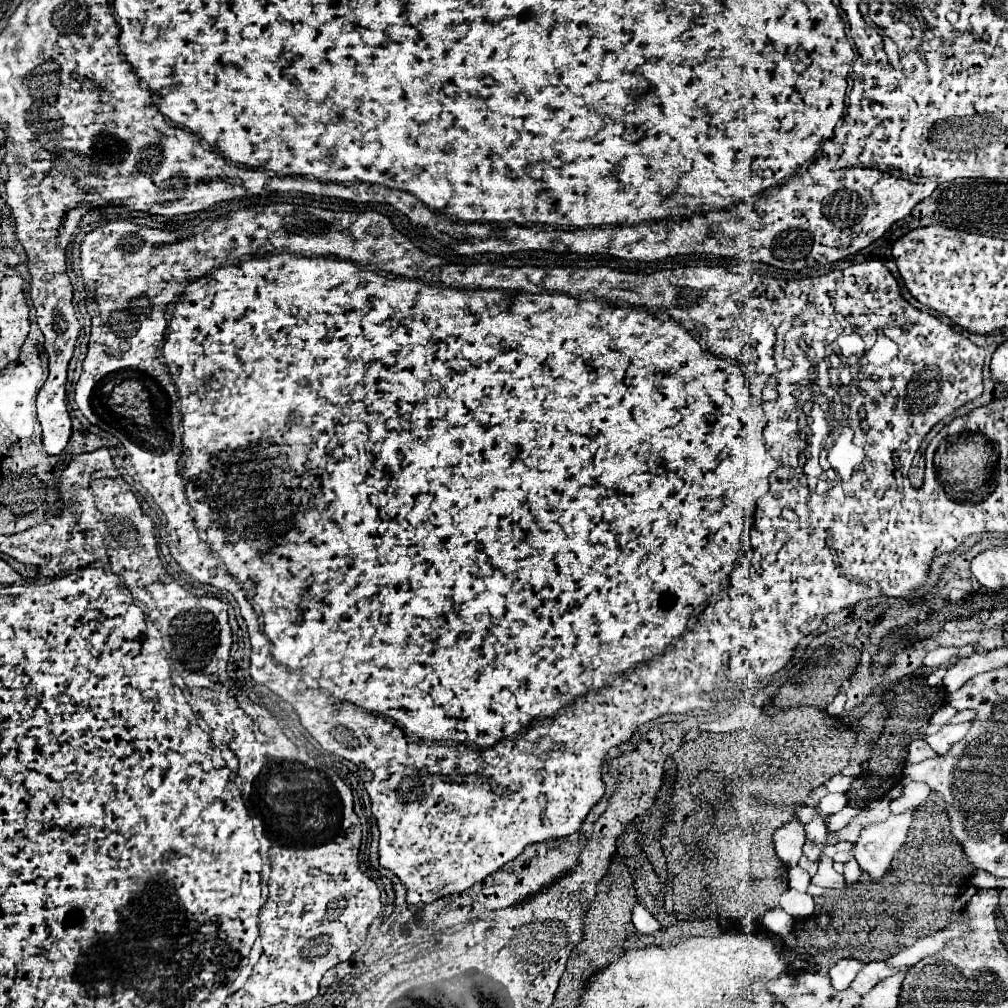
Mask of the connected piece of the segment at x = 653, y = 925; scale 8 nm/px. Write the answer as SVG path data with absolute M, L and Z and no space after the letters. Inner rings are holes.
M635 904L635 906L633 906L633 910L631 910L631 920L633 920L637 932L641 932L641 934L655 934L655 932L661 928L659 922L657 922L641 904Z

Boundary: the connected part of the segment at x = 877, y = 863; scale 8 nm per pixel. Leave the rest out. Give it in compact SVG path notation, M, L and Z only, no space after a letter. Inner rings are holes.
M907 810L899 816L891 814L885 822L863 828L859 840L853 844L855 860L863 872L871 878L881 878L889 870L893 856L905 844L911 820L913 810Z

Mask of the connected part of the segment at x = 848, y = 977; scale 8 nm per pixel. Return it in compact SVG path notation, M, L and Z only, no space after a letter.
M839 960L831 970L829 970L829 976L831 976L831 986L835 990L845 990L849 988L849 984L853 982L853 978L857 976L857 972L863 968L861 962L857 960Z

